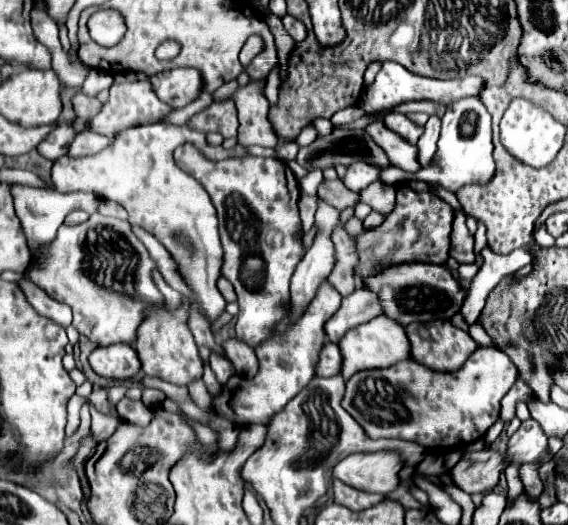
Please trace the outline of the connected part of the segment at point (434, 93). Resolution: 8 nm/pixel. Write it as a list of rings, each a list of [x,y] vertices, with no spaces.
[[[383,62],[382,68],[374,82],[370,86],[365,87],[360,104],[362,104],[362,108],[366,112],[392,108],[392,106],[402,104],[402,102],[408,102],[408,100],[432,100],[432,102],[440,102],[444,106],[450,106],[450,102],[456,102],[458,98],[476,96],[480,88],[482,88],[482,80],[476,78],[476,76],[468,76],[464,80],[432,80],[432,78],[426,78],[426,76],[418,76],[418,74],[408,72],[399,63]]]

